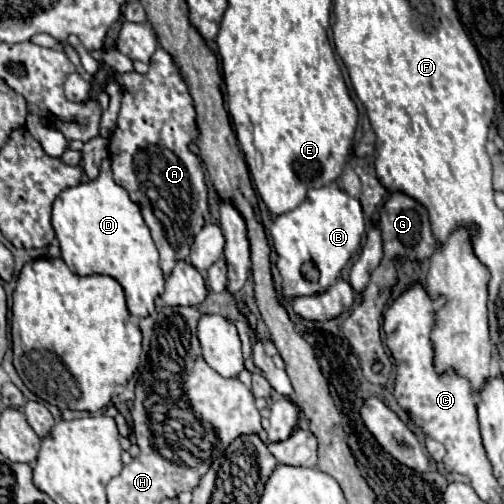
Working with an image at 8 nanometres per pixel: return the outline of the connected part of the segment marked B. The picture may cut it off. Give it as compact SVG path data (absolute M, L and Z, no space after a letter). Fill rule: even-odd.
M336 184L310 188L306 200L298 208L276 216L270 234L272 234L274 248L278 252L276 266L284 280L284 288L282 288L284 296L296 298L306 294L318 294L338 280L342 268L348 264L352 254L360 248L360 240L364 234L362 206L356 198L346 194ZM308 260L312 260L320 272L320 278L316 282L306 280L300 272L302 264Z

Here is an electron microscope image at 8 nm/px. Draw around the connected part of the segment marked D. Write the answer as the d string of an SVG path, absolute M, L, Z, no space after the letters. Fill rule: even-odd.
M104 160L100 166L100 176L90 182L80 182L78 186L66 188L52 204L52 228L60 242L62 260L68 268L80 276L90 274L108 274L120 282L126 292L126 304L130 314L142 318L154 310L154 300L164 292L164 274L158 266L158 250L152 244L148 226L140 216L140 208L130 200L128 192L112 180L110 164Z

